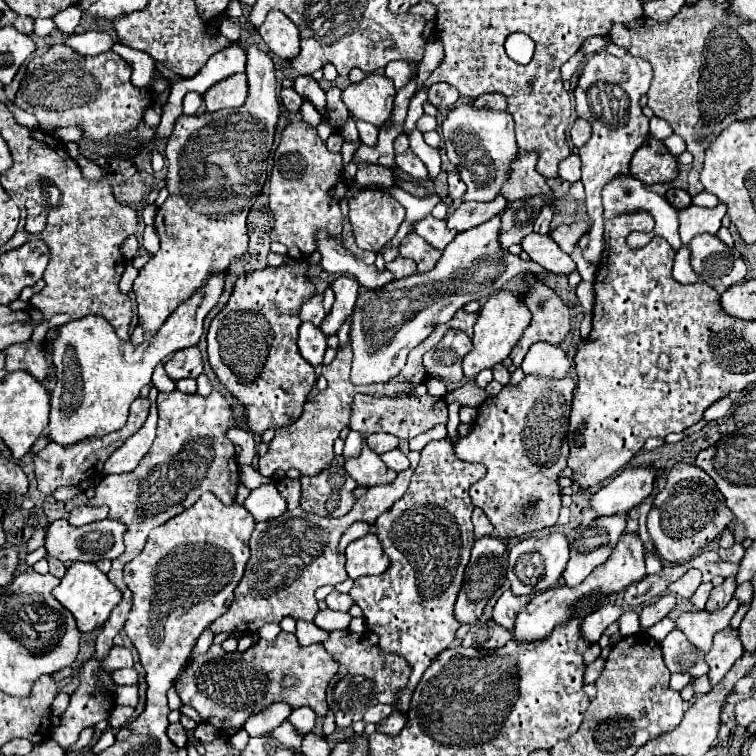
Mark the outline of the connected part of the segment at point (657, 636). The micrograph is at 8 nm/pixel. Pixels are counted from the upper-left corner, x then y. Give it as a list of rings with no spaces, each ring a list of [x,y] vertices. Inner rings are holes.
[[[666,616],[666,618],[662,620],[662,622],[658,622],[658,624],[654,624],[654,626],[650,628],[650,632],[648,632],[648,636],[660,642],[662,638],[666,638],[666,634],[668,634],[668,632],[670,632],[670,630],[672,630],[674,626],[676,626],[676,624],[674,624],[674,622],[672,622],[672,620],[670,620],[670,618]]]

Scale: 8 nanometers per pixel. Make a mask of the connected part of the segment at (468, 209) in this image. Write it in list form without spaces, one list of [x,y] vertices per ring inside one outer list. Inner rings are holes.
[[[502,196],[494,198],[492,202],[462,202],[450,216],[448,216],[448,228],[456,232],[470,230],[492,216],[500,214],[506,208],[506,200]]]

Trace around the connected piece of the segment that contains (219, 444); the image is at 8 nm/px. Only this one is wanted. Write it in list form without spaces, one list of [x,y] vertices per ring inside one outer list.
[[[174,390],[170,394],[160,392],[158,394],[158,436],[156,436],[150,452],[142,458],[142,462],[136,466],[136,470],[132,470],[128,474],[110,474],[110,476],[104,476],[100,480],[100,484],[96,486],[96,496],[90,498],[88,504],[90,506],[108,506],[110,508],[110,518],[124,520],[124,524],[128,524],[128,532],[124,536],[126,550],[116,560],[112,560],[112,570],[108,572],[110,582],[114,582],[120,588],[122,600],[112,610],[110,618],[102,626],[102,632],[100,632],[100,636],[96,640],[96,658],[98,660],[106,658],[106,654],[110,652],[112,638],[122,630],[124,620],[126,620],[126,616],[130,612],[130,606],[132,606],[132,594],[128,592],[128,586],[122,580],[122,568],[124,568],[124,564],[134,560],[144,550],[144,544],[148,540],[150,530],[160,526],[160,524],[164,524],[164,522],[168,522],[176,514],[184,512],[188,506],[192,506],[202,496],[202,492],[214,492],[216,498],[222,500],[224,504],[232,504],[234,502],[240,478],[238,478],[238,464],[236,464],[234,444],[226,436],[226,432],[230,428],[234,428],[234,426],[236,426],[236,416],[232,412],[232,404],[218,390],[212,390],[208,396],[182,394],[180,390]]]

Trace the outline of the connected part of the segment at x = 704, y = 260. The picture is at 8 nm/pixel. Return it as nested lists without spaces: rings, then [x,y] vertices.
[[[700,234],[688,244],[688,248],[692,252],[690,260],[694,272],[718,292],[744,282],[746,264],[742,256],[734,248],[728,248],[718,236]]]

